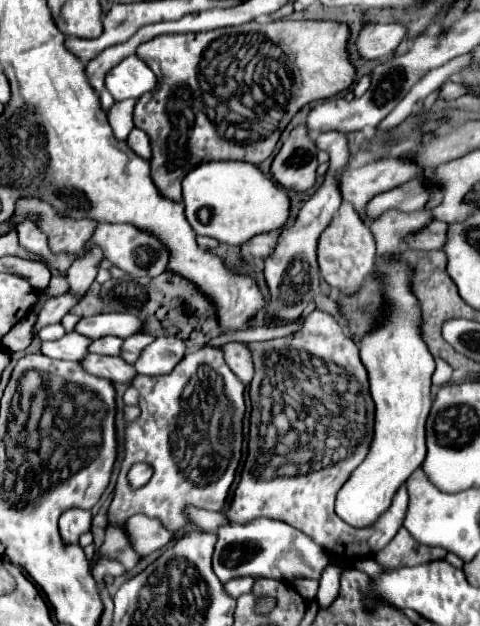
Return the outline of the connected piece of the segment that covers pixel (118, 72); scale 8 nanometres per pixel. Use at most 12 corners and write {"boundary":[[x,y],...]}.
{"boundary":[[137,56],[123,58],[105,78],[115,100],[141,98],[155,74]]}

